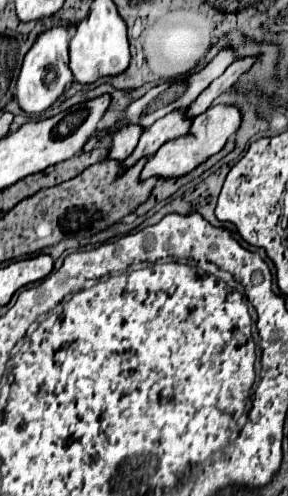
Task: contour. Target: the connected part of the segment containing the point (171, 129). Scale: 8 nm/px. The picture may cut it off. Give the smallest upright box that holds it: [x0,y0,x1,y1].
[122,111,192,171]

